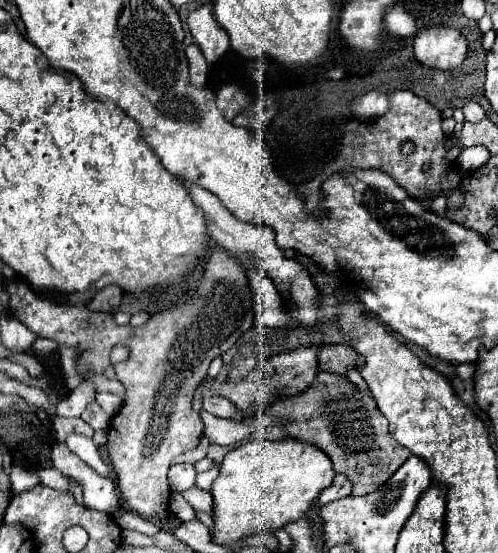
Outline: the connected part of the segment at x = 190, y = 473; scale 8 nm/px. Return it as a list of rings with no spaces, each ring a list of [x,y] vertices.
[[[190,463],[172,465],[168,471],[168,485],[174,493],[182,493],[182,491],[194,487],[194,479],[196,479],[196,469]]]

